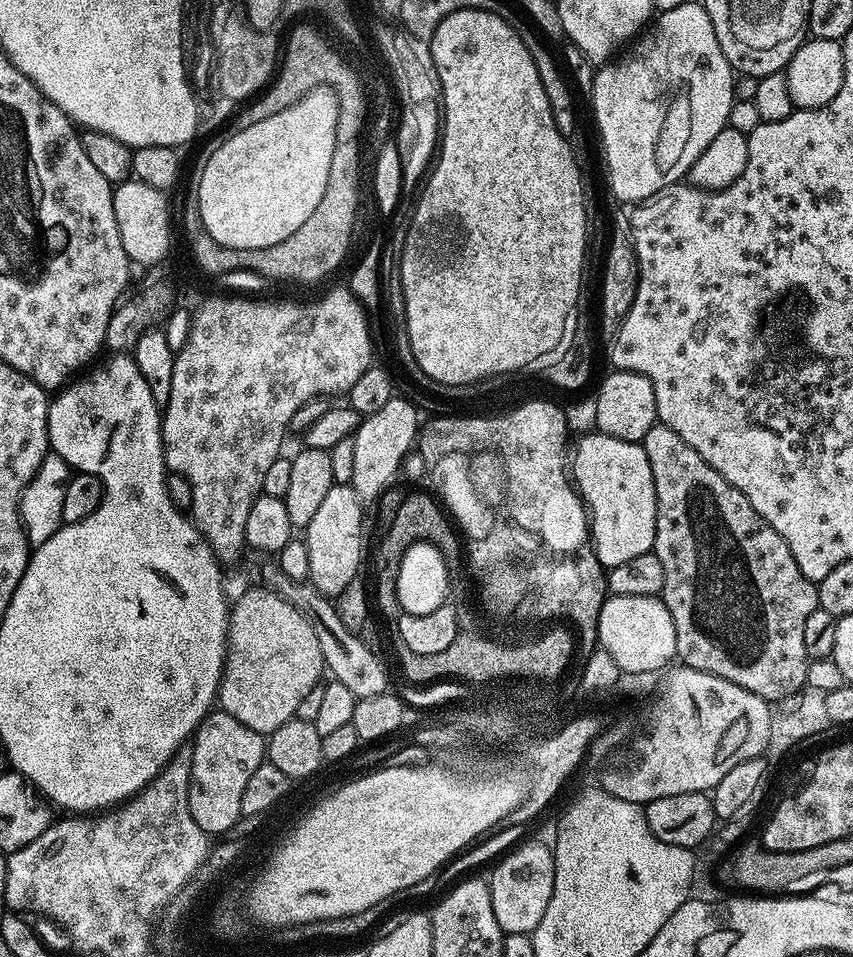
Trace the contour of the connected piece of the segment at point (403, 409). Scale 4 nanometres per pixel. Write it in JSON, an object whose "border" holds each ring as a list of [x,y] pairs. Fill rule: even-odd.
{"border":[[[393,398],[382,406],[382,410],[374,410],[372,416],[363,417],[360,426],[352,436],[354,442],[354,474],[350,487],[356,491],[361,505],[369,506],[384,492],[384,487],[401,471],[405,460],[413,451],[422,427],[422,419],[416,408],[408,400]]]}

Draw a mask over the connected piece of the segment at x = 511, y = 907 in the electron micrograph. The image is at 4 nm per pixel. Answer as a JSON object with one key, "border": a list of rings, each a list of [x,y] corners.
{"border":[[[522,844],[513,847],[490,875],[494,918],[498,918],[498,926],[505,934],[535,932],[538,922],[542,922],[542,914],[546,914],[554,890],[553,849],[544,844]]]}

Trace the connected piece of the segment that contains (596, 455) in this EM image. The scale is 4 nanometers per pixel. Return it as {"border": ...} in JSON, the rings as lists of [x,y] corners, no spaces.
{"border":[[[592,430],[576,444],[576,453],[570,456],[570,476],[582,497],[590,517],[590,539],[596,550],[598,562],[605,569],[619,566],[638,554],[653,551],[656,546],[656,491],[650,462],[646,458],[643,443],[626,442],[622,438],[607,436],[599,430]]]}

